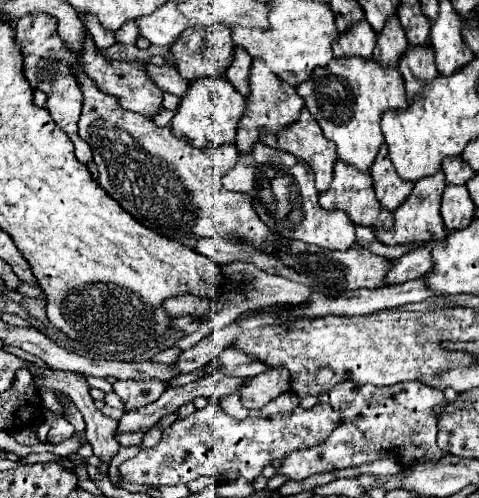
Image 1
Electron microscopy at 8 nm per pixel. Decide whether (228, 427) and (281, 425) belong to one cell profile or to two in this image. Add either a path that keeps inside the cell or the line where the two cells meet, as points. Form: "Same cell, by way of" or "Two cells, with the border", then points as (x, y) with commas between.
Same cell, by way of (254, 426)

